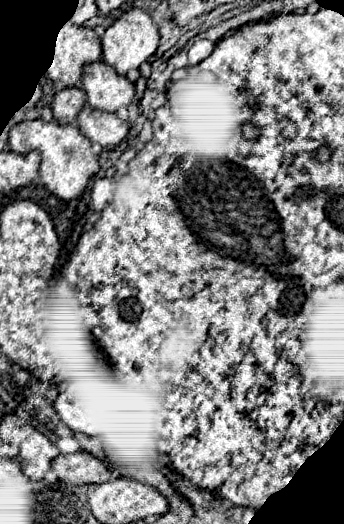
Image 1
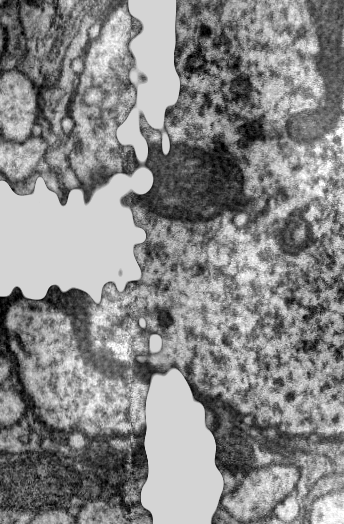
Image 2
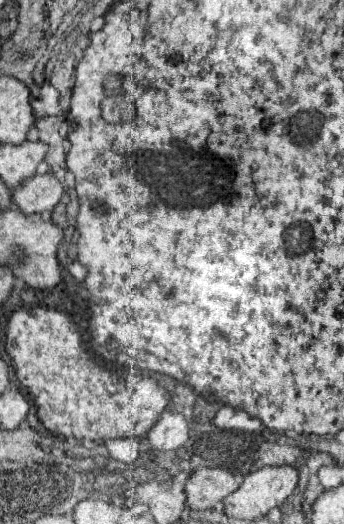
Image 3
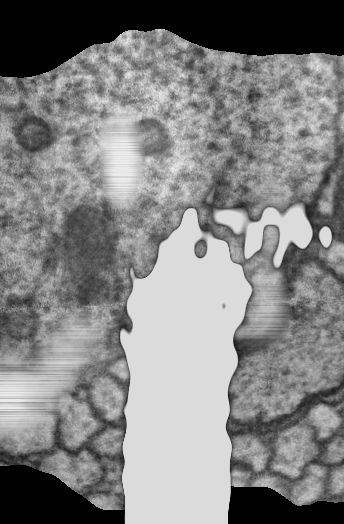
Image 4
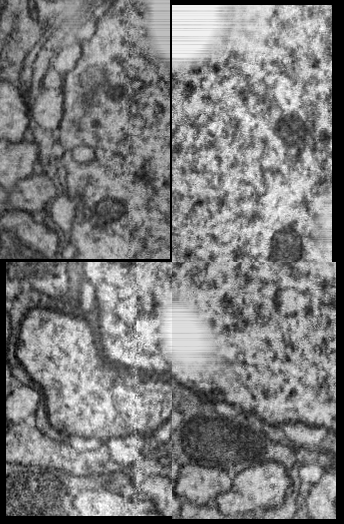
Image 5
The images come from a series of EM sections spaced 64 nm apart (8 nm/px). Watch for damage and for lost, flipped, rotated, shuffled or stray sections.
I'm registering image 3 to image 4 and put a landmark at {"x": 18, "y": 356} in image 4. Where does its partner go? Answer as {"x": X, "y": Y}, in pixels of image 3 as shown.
{"x": 82, "y": 106}

